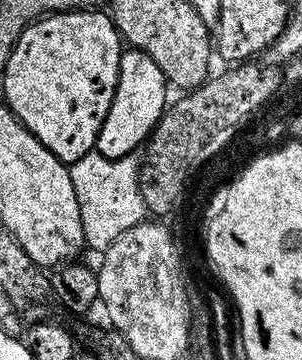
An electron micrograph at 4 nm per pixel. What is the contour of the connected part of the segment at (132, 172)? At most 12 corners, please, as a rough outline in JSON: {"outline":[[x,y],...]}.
{"outline":[[140,155],[70,165],[84,243],[106,251],[146,219]]}

